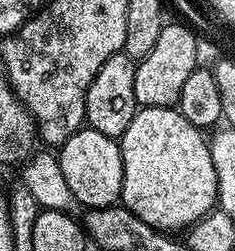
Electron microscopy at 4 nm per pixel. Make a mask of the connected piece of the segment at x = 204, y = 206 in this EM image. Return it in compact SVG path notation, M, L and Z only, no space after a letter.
M143 106L127 124L127 132L119 139L123 156L123 188L120 205L125 206L139 220L151 224L162 232L184 231L205 217L217 206L217 173L211 160L209 142L204 138L202 127L191 124L181 111L171 106Z

